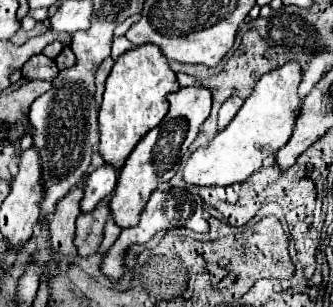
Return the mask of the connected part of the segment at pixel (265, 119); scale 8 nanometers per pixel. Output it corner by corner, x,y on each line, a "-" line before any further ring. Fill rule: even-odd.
295,60
263,74
231,124
217,134
219,138
189,156
185,164
185,182
197,186
231,186
235,182
245,182
257,172
263,166
263,160
277,152
293,134
293,126
301,112
301,100
297,94
299,84
301,66

